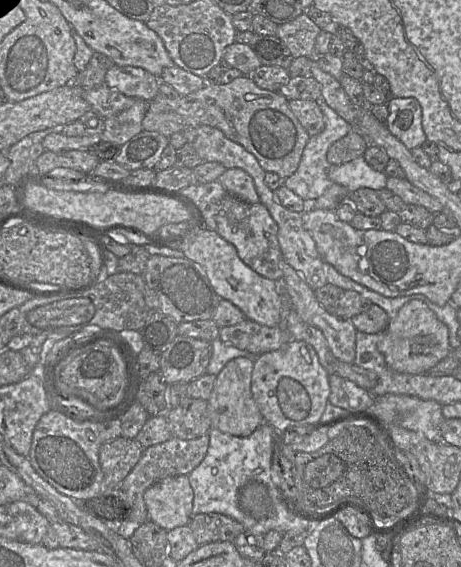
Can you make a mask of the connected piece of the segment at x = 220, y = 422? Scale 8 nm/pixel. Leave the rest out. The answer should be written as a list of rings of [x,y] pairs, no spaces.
[[[237,357],[230,360],[216,376],[207,400],[211,428],[234,436],[247,437],[265,422],[251,392],[253,365],[252,359]]]

